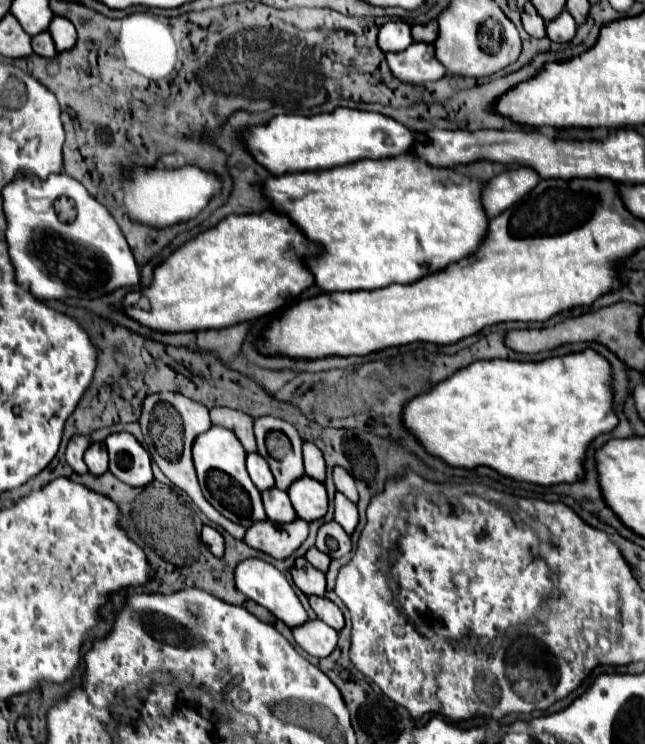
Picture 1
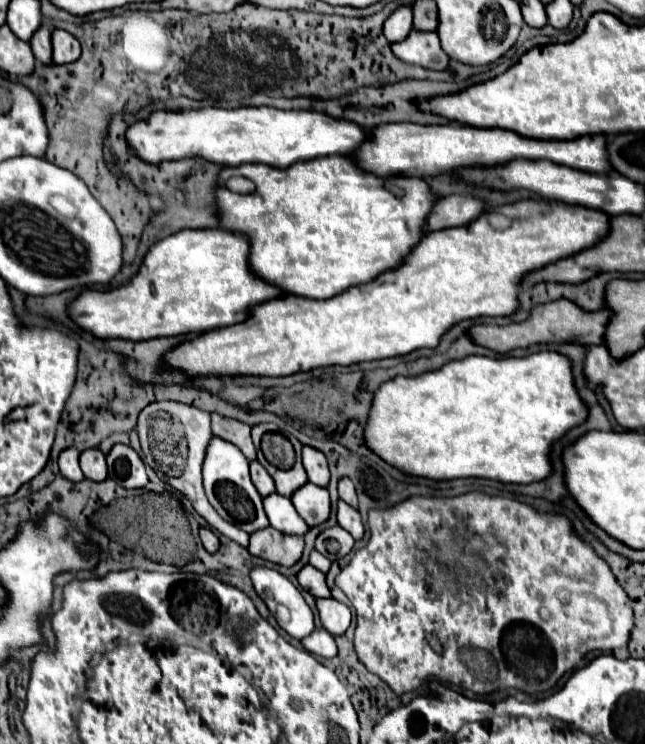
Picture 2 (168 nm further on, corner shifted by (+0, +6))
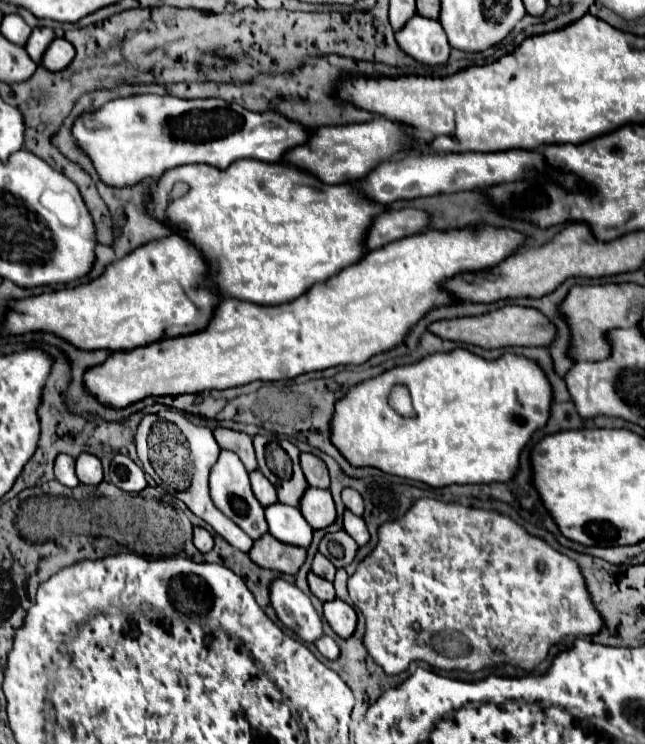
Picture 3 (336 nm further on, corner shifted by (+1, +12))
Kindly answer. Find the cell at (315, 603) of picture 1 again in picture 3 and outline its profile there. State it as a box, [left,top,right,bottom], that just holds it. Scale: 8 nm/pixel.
[324,598,358,638]

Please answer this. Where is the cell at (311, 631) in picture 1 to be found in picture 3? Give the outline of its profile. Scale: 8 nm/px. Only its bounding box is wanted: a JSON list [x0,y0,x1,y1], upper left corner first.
[316,636,340,660]

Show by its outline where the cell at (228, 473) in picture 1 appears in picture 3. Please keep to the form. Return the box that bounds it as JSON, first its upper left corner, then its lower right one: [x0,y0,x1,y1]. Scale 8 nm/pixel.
[210,452,268,540]

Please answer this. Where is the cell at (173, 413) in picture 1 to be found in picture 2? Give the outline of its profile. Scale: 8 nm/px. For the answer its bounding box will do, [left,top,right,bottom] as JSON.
[137,400,249,546]

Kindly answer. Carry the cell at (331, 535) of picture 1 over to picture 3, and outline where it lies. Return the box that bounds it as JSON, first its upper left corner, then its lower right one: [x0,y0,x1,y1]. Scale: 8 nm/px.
[320,532,358,568]

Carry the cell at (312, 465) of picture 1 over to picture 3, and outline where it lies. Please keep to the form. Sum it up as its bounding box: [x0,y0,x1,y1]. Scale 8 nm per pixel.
[300,454,330,488]

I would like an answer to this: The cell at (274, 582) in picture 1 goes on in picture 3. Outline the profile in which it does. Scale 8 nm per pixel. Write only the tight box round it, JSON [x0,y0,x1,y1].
[270,580,324,642]

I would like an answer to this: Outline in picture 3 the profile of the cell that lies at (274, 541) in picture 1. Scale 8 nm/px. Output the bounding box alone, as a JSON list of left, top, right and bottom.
[250,534,306,576]

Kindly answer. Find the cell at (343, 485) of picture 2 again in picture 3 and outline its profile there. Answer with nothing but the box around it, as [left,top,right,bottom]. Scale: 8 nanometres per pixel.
[342,488,364,516]

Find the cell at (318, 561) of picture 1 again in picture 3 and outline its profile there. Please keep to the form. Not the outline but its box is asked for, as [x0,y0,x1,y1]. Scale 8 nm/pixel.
[312,552,336,582]

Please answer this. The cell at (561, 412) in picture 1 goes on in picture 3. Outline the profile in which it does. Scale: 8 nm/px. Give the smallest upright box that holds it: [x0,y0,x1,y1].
[330,348,552,488]

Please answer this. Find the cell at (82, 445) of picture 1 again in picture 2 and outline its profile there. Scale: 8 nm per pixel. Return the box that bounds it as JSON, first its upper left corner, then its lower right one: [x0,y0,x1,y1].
[59,448,85,482]

